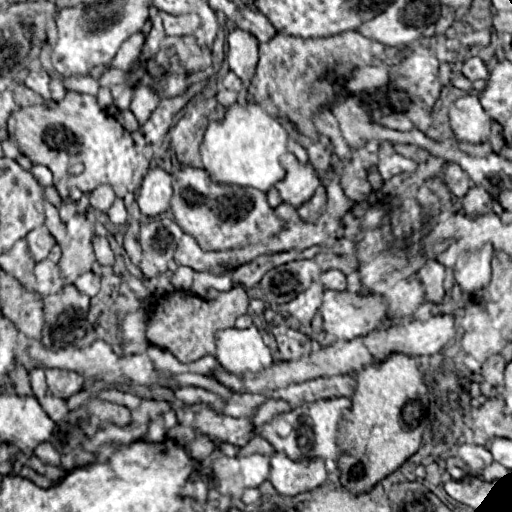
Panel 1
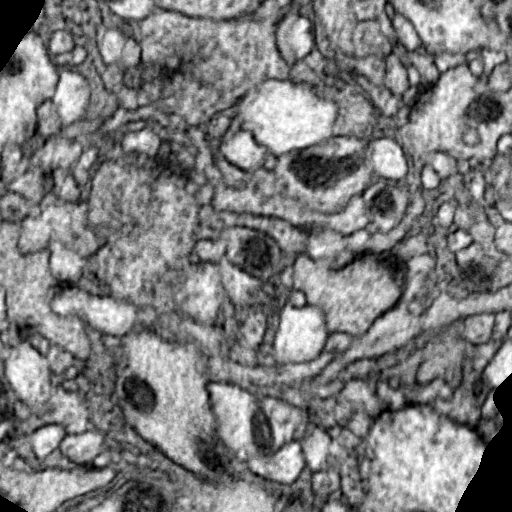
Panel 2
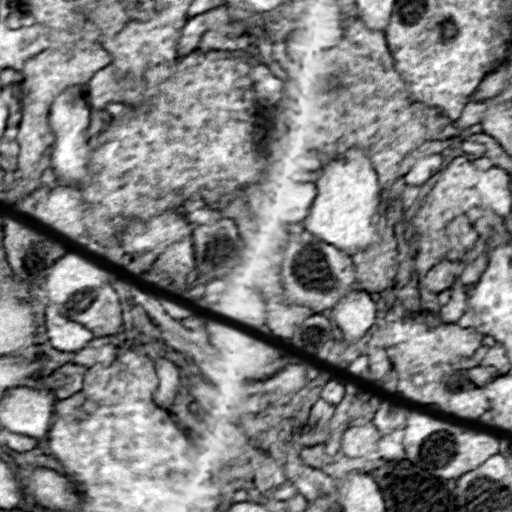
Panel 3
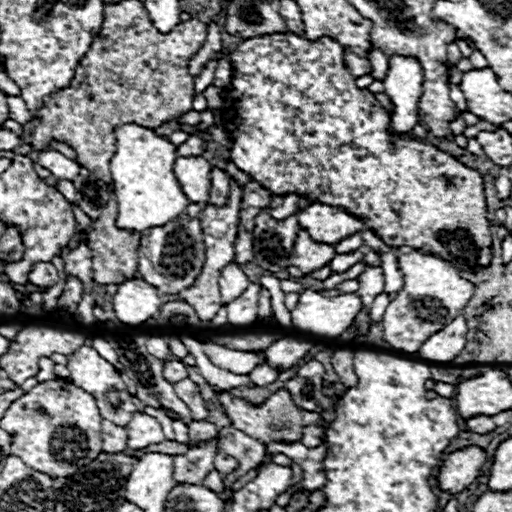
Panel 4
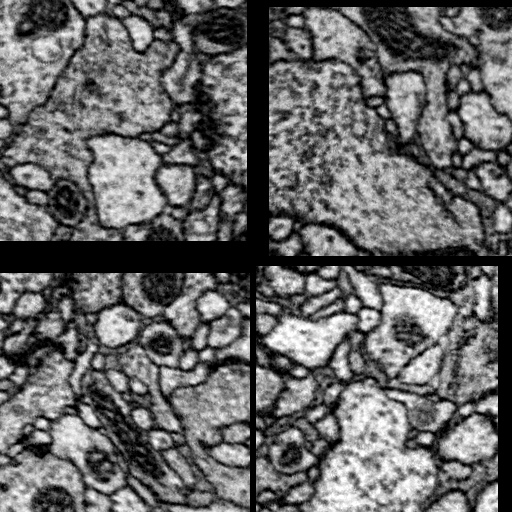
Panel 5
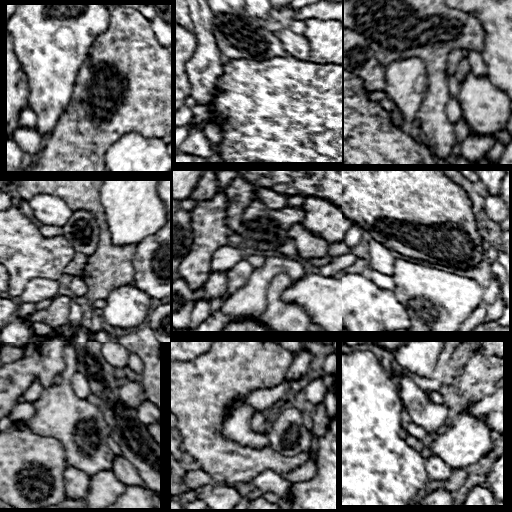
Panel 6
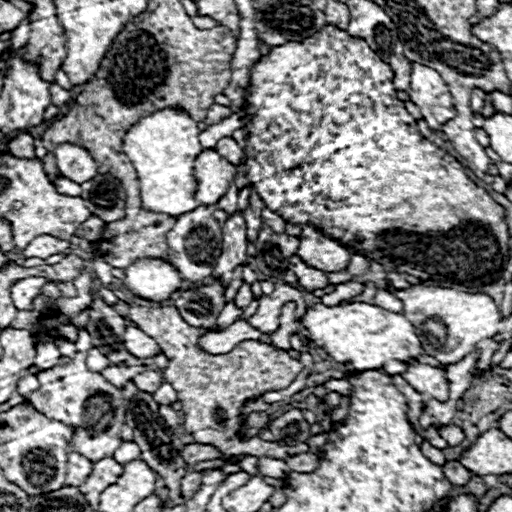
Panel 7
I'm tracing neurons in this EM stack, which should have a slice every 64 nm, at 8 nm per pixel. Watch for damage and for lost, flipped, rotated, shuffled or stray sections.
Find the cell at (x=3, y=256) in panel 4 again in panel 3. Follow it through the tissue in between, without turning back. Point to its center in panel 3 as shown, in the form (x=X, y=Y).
(x=461, y=236)

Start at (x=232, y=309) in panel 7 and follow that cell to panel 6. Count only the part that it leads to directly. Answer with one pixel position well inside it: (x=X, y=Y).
(x=201, y=311)

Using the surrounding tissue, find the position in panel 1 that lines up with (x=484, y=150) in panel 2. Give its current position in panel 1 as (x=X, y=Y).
(x=64, y=180)

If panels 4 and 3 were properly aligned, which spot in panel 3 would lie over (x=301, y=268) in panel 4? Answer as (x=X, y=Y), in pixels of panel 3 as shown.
(x=184, y=278)

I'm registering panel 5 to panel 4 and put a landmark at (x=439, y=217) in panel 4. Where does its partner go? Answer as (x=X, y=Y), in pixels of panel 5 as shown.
(x=438, y=243)

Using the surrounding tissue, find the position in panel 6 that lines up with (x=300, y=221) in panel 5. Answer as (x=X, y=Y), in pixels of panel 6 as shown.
(x=305, y=192)

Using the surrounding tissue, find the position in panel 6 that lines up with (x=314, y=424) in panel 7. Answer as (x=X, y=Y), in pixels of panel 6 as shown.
(x=309, y=429)

